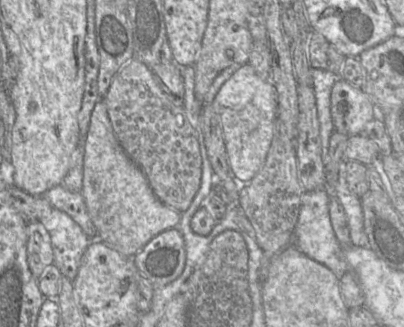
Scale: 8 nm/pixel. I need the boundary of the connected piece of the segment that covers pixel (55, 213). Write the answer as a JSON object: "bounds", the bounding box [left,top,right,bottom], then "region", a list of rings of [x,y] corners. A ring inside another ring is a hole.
{"bounds":[34,195,92,280],"region":[[[43,195],[34,197],[37,220],[43,224],[51,238],[54,265],[64,277],[73,280],[77,276],[83,254],[92,239],[69,215],[54,208]]]}

